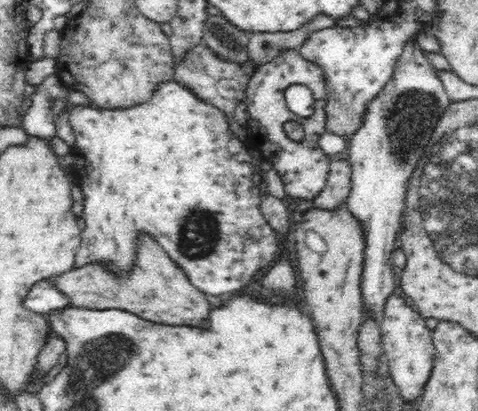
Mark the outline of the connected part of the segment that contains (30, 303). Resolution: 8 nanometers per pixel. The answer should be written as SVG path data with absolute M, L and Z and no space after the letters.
M38 281L23 299L24 307L39 314L45 314L71 305L65 296L54 286L52 281Z

